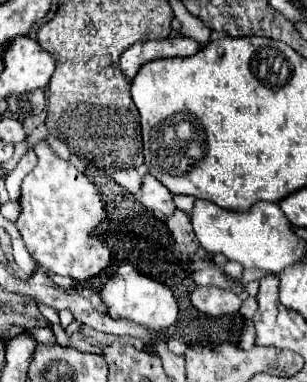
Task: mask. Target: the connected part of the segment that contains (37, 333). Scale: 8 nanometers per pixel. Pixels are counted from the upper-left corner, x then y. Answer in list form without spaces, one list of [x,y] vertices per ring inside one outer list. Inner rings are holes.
[[[35,326],[32,329],[25,330],[24,332],[32,333],[38,342],[43,343],[55,343],[56,337],[52,331],[52,329],[47,327],[39,327]]]

